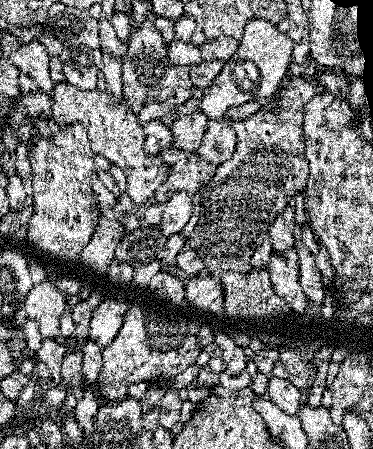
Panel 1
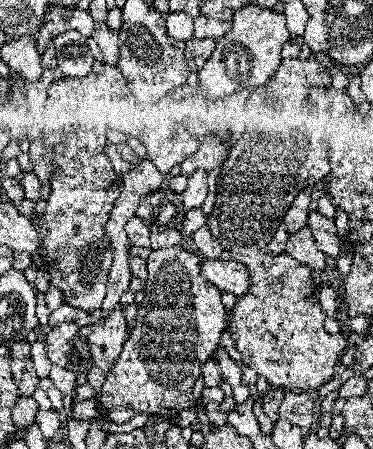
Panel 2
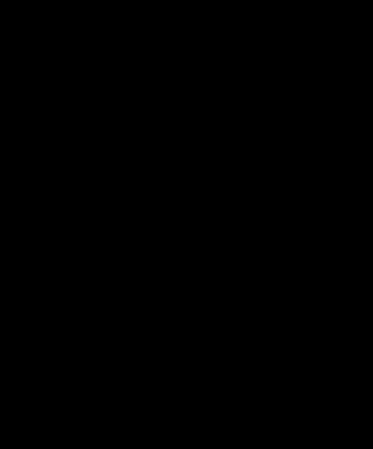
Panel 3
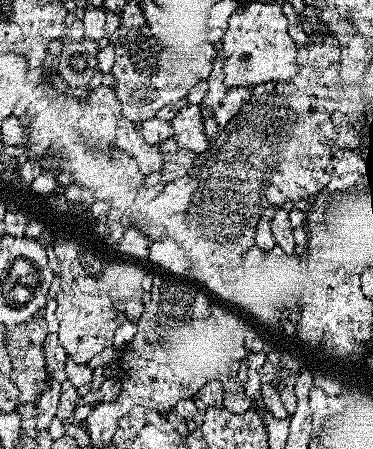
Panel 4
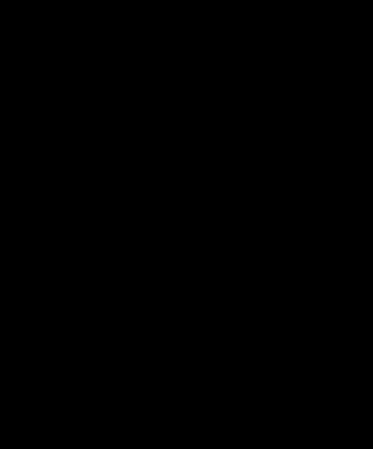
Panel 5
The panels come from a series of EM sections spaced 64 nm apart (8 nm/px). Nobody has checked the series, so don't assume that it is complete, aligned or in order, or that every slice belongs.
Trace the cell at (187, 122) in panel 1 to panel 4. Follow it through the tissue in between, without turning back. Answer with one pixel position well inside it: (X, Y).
(188, 129)

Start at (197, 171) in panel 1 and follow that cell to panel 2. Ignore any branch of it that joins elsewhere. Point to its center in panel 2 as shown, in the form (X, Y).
(211, 153)

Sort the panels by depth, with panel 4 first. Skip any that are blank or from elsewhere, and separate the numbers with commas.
4, 2, 1

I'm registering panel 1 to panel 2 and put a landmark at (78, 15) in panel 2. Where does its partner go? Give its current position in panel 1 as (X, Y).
(86, 26)

